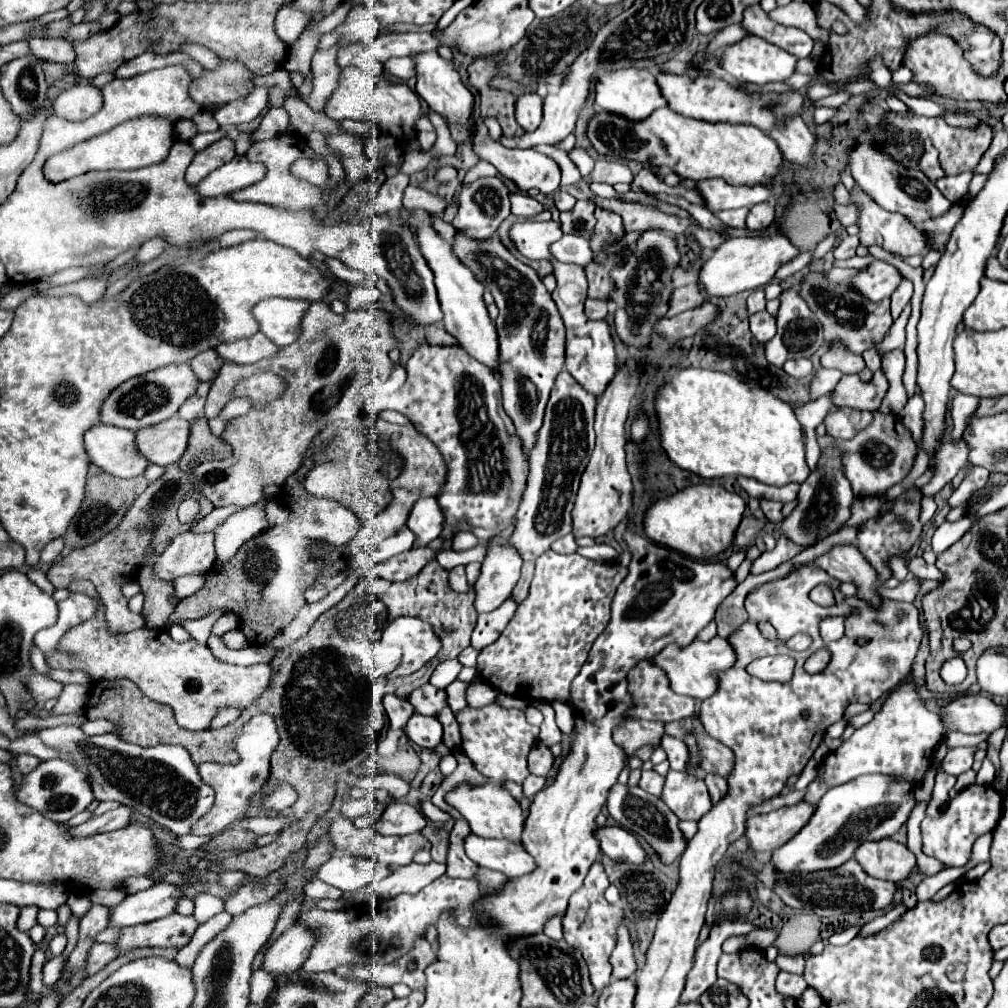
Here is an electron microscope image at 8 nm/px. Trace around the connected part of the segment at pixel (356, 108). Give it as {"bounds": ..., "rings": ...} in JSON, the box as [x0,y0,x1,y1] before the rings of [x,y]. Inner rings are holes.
{"bounds":[325,67,421,139],"rings":[[[341,67],[341,77],[337,83],[337,89],[327,99],[325,113],[327,113],[327,117],[331,117],[335,121],[343,121],[343,119],[361,121],[361,119],[365,119],[365,121],[371,121],[375,125],[375,129],[387,131],[395,137],[413,139],[417,133],[415,119],[421,115],[421,107],[419,107],[417,93],[413,93],[407,85],[387,81],[385,77],[365,75],[353,67]]]}

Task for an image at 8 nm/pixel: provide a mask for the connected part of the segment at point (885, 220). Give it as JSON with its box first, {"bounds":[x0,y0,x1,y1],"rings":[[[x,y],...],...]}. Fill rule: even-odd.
{"bounds":[851,185,931,257],"rings":[[[857,185],[851,189],[851,199],[853,199],[853,203],[859,209],[857,227],[859,227],[859,241],[861,241],[861,245],[865,245],[865,247],[869,247],[869,245],[881,245],[885,251],[899,253],[903,257],[923,255],[923,253],[929,251],[931,243],[929,243],[927,235],[919,227],[911,225],[911,221],[907,221],[907,217],[903,217],[899,213],[885,211],[883,207],[875,205],[875,201],[871,201],[871,197],[867,197]]]}

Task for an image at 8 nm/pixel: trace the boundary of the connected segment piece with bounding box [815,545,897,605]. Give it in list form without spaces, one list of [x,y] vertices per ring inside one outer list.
[[[835,545],[827,553],[817,557],[815,565],[825,569],[833,579],[855,581],[859,585],[857,597],[867,599],[875,605],[879,605],[879,595],[873,591],[877,585],[881,585],[881,587],[895,587],[897,585],[895,579],[879,583],[875,571],[865,561],[865,557],[861,557],[861,553],[857,551],[855,545]]]

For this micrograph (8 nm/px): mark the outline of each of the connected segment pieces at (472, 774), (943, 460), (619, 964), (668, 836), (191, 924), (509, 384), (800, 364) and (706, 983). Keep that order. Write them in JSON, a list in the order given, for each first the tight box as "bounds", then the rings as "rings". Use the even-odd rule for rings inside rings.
[{"bounds":[433,749,487,807],"rings":[[[455,749],[453,751],[453,755],[455,755],[455,759],[457,759],[457,769],[449,775],[449,777],[445,777],[443,779],[443,783],[441,783],[441,787],[437,789],[437,793],[433,795],[433,805],[437,805],[439,807],[439,803],[443,801],[443,797],[445,797],[445,793],[453,787],[453,785],[457,785],[459,781],[469,781],[469,783],[481,783],[481,781],[487,781],[483,775],[479,775],[477,771],[475,771],[475,767],[471,765],[471,761],[467,761],[465,759],[465,755],[459,751],[459,749]]]},{"bounds":[921,431,967,495],"rings":[[[947,431],[945,437],[943,437],[941,449],[935,453],[935,457],[931,457],[931,461],[935,465],[935,477],[933,477],[933,481],[929,485],[925,485],[921,489],[923,495],[935,495],[967,463],[967,445],[965,445],[965,441],[961,439],[959,443],[951,443],[949,431]]]},{"bounds":[611,925,635,979],"rings":[[[621,925],[617,947],[611,953],[611,965],[613,965],[613,979],[629,979],[629,975],[635,971],[635,957],[633,957],[633,943],[629,937],[629,931]]]},{"bounds":[607,783,687,865],"rings":[[[615,783],[611,787],[609,799],[607,799],[607,809],[609,809],[609,815],[621,827],[641,835],[653,847],[653,851],[657,853],[657,857],[663,865],[671,865],[685,851],[687,839],[685,839],[683,831],[679,829],[679,819],[675,817],[675,813],[671,813],[671,809],[667,809],[667,805],[663,805],[663,801],[659,801],[659,797],[653,797],[651,793],[645,793],[639,787],[629,789],[627,785]]]},{"bounds":[117,913,199,949],"rings":[[[171,913],[163,919],[123,927],[121,937],[117,941],[119,949],[135,949],[135,947],[175,947],[181,949],[193,937],[199,927],[193,915],[185,917],[179,913]]]},{"bounds":[453,233,565,457],"rings":[[[457,233],[453,253],[475,273],[475,277],[489,287],[495,305],[499,307],[499,317],[495,319],[497,341],[499,341],[499,369],[497,379],[501,383],[503,409],[515,425],[515,433],[521,441],[523,455],[529,457],[535,447],[537,431],[543,425],[543,413],[549,399],[549,391],[557,373],[565,367],[565,327],[559,317],[557,305],[551,293],[541,283],[539,275],[515,259],[497,237],[489,241],[471,241]],[[531,383],[535,387],[533,397],[525,397],[523,385]]]},{"bounds":[783,359,811,379],"rings":[[[799,359],[799,361],[787,361],[783,365],[783,371],[793,377],[793,379],[803,379],[803,377],[809,377],[811,375],[811,361],[809,359]]]},{"bounds":[679,921,757,1003],"rings":[[[723,921],[719,925],[713,925],[711,935],[707,937],[707,941],[703,941],[697,951],[695,951],[695,961],[693,961],[693,969],[687,975],[687,983],[685,989],[679,997],[679,1003],[691,1003],[697,1001],[701,997],[703,991],[707,991],[715,979],[715,963],[719,961],[721,955],[721,943],[731,937],[731,935],[747,935],[751,931],[755,931],[757,927],[751,921]]]}]

